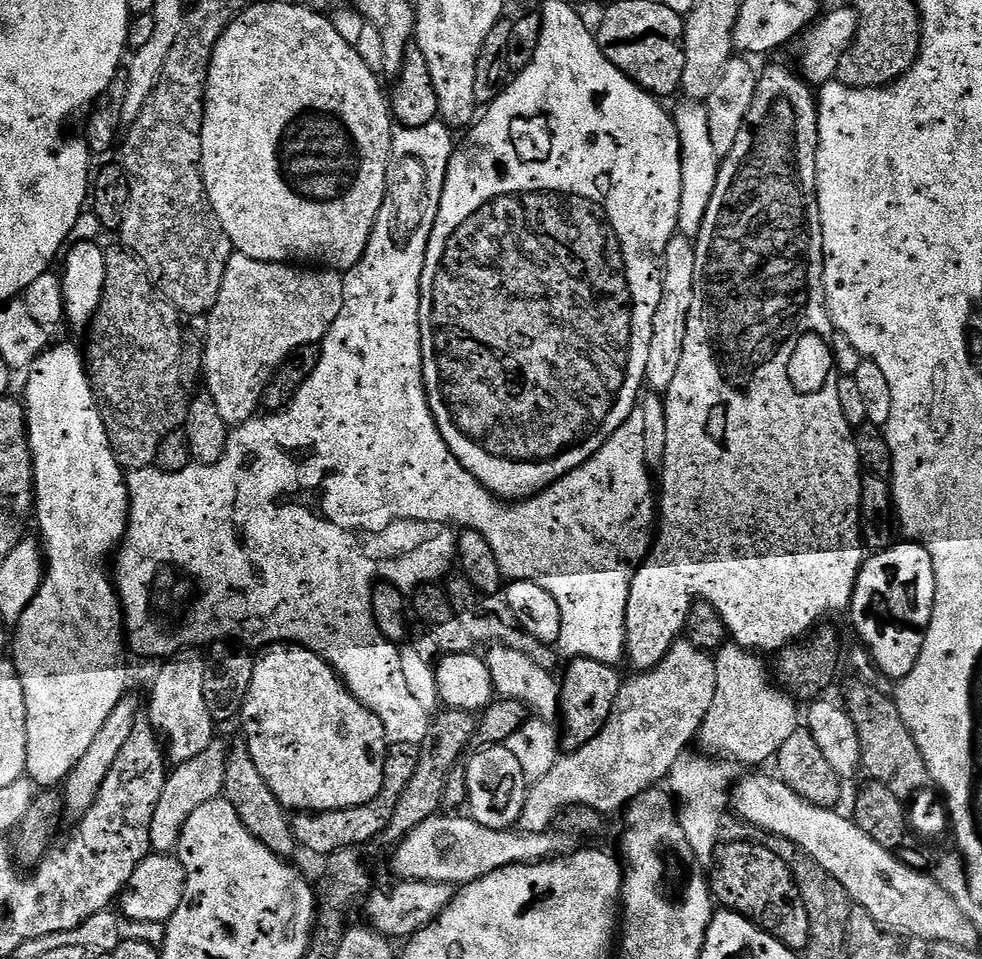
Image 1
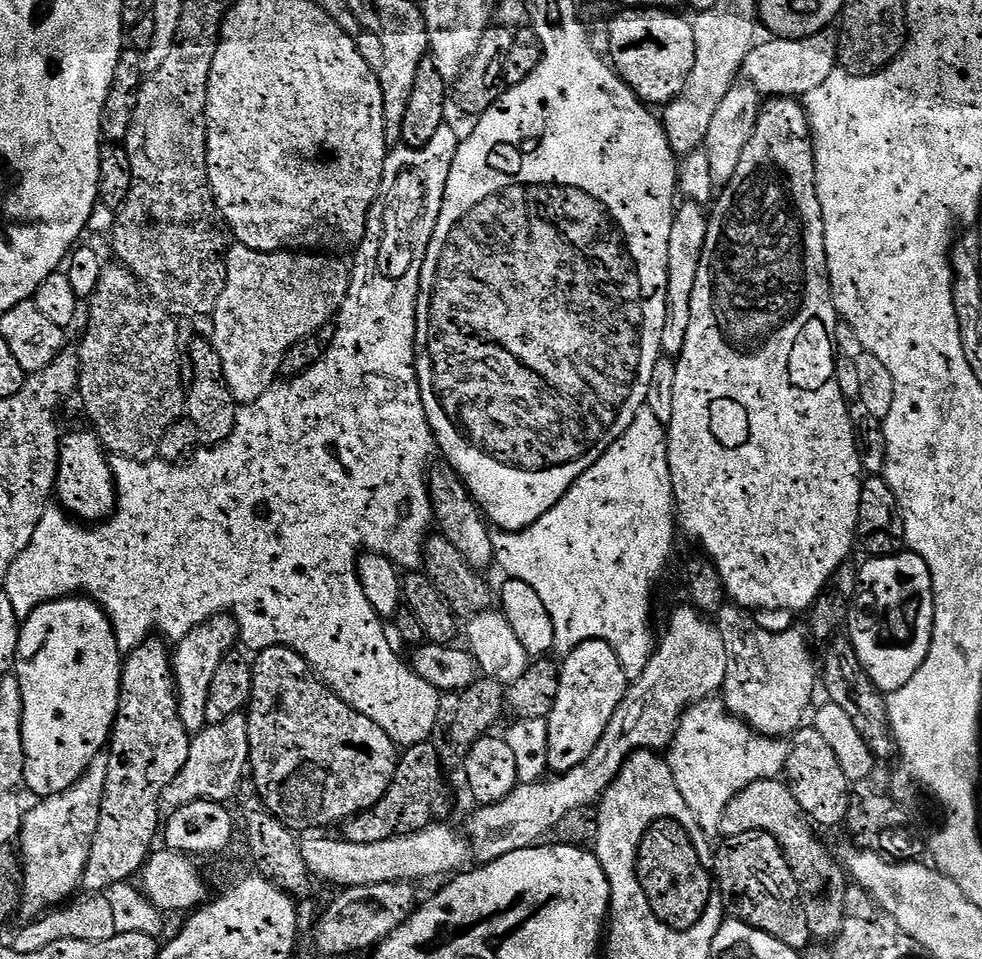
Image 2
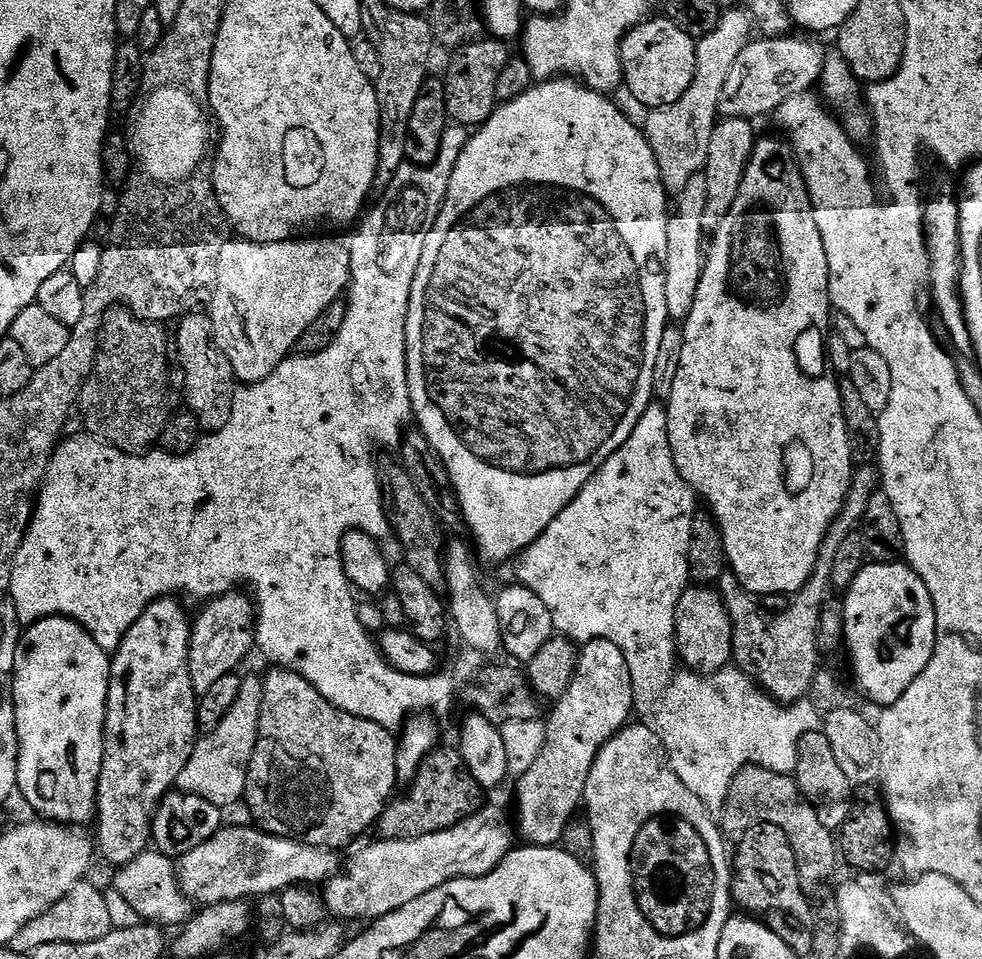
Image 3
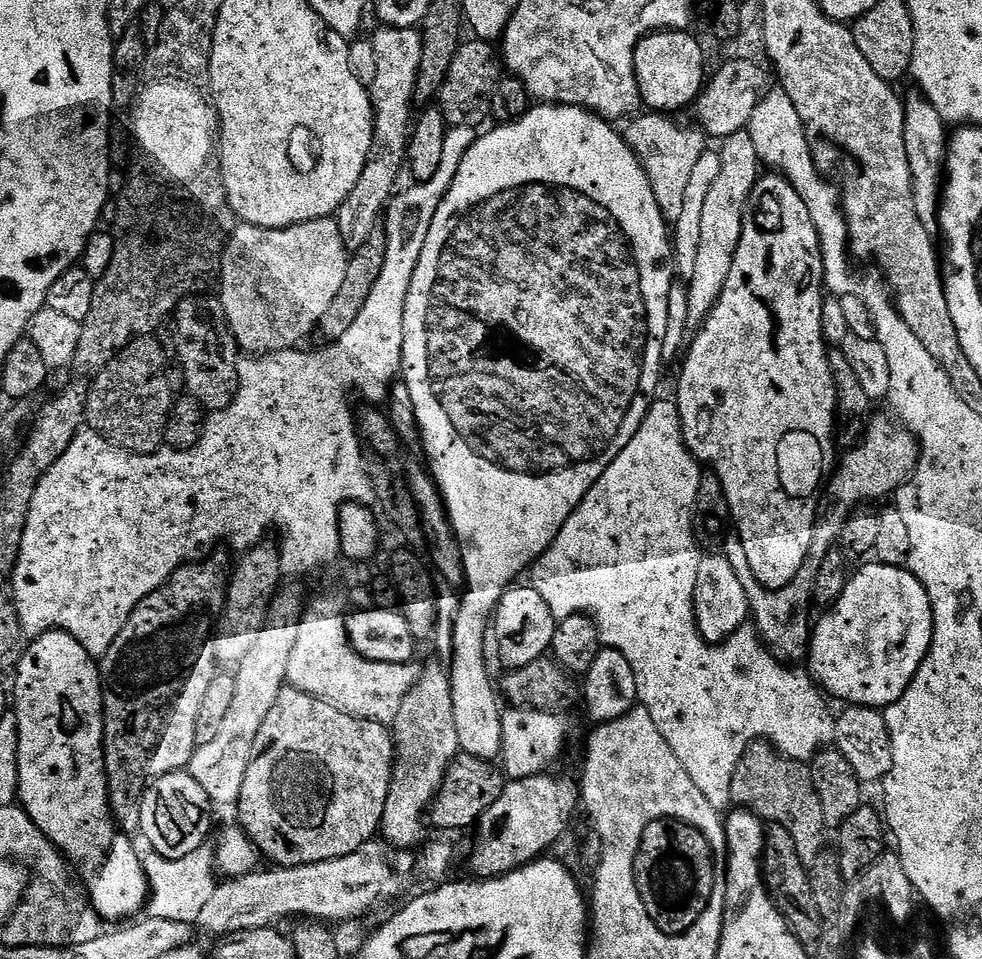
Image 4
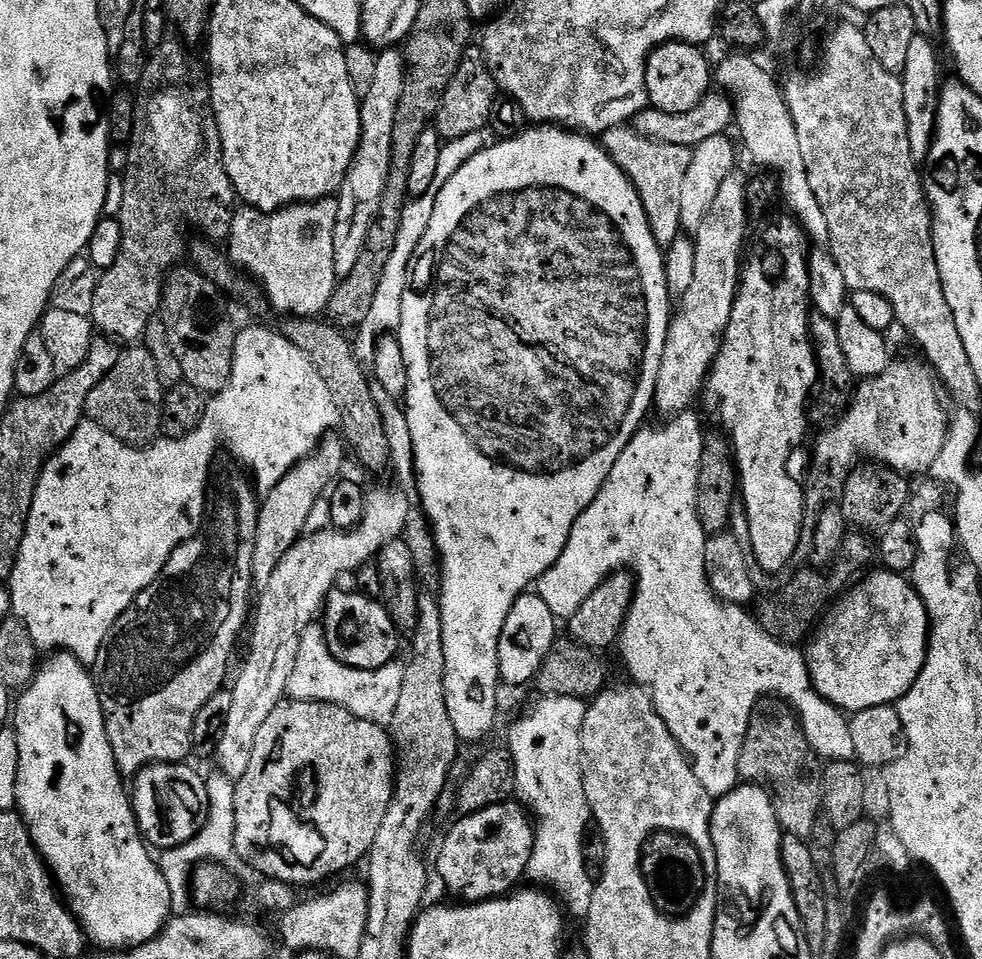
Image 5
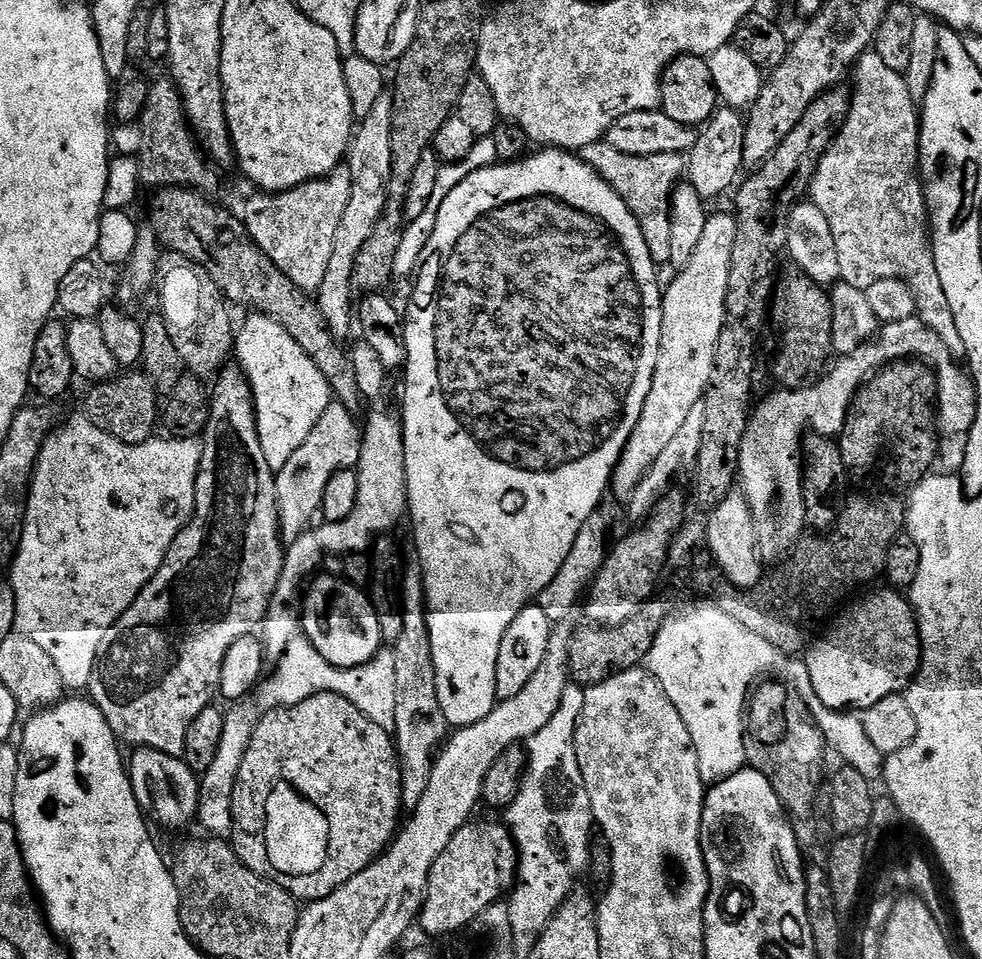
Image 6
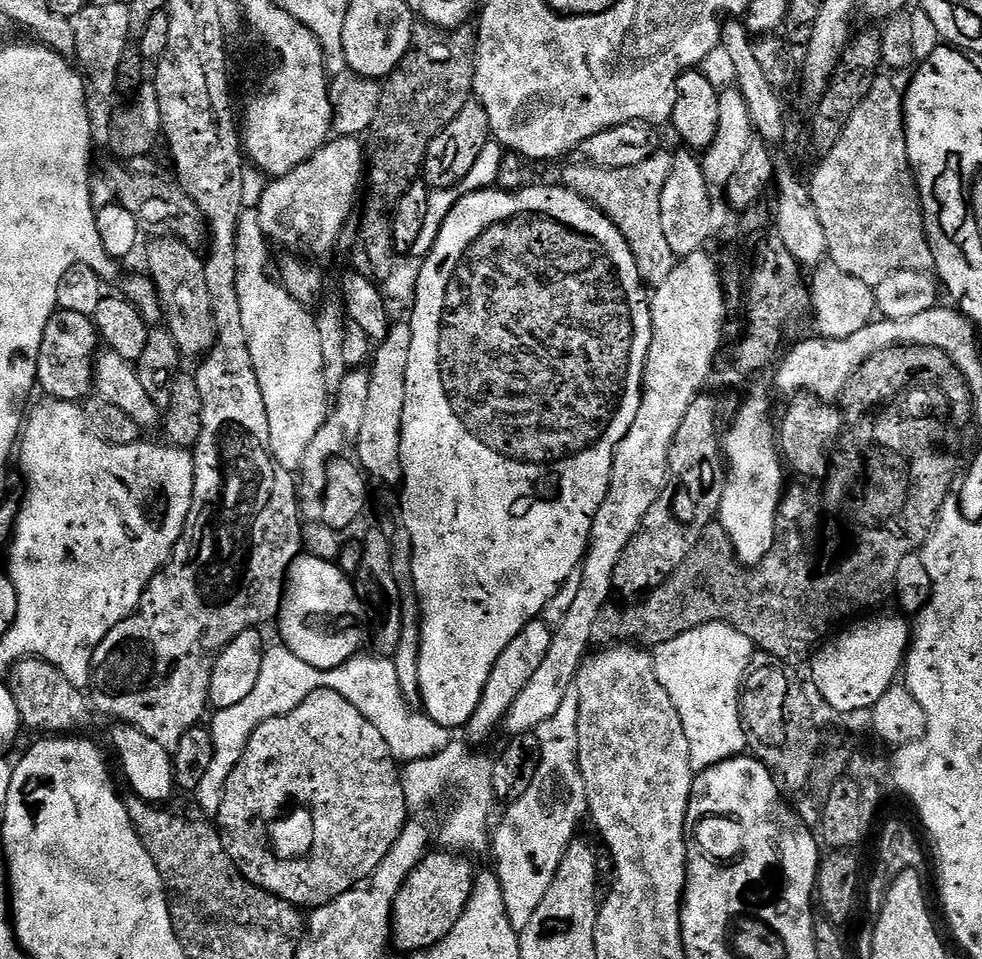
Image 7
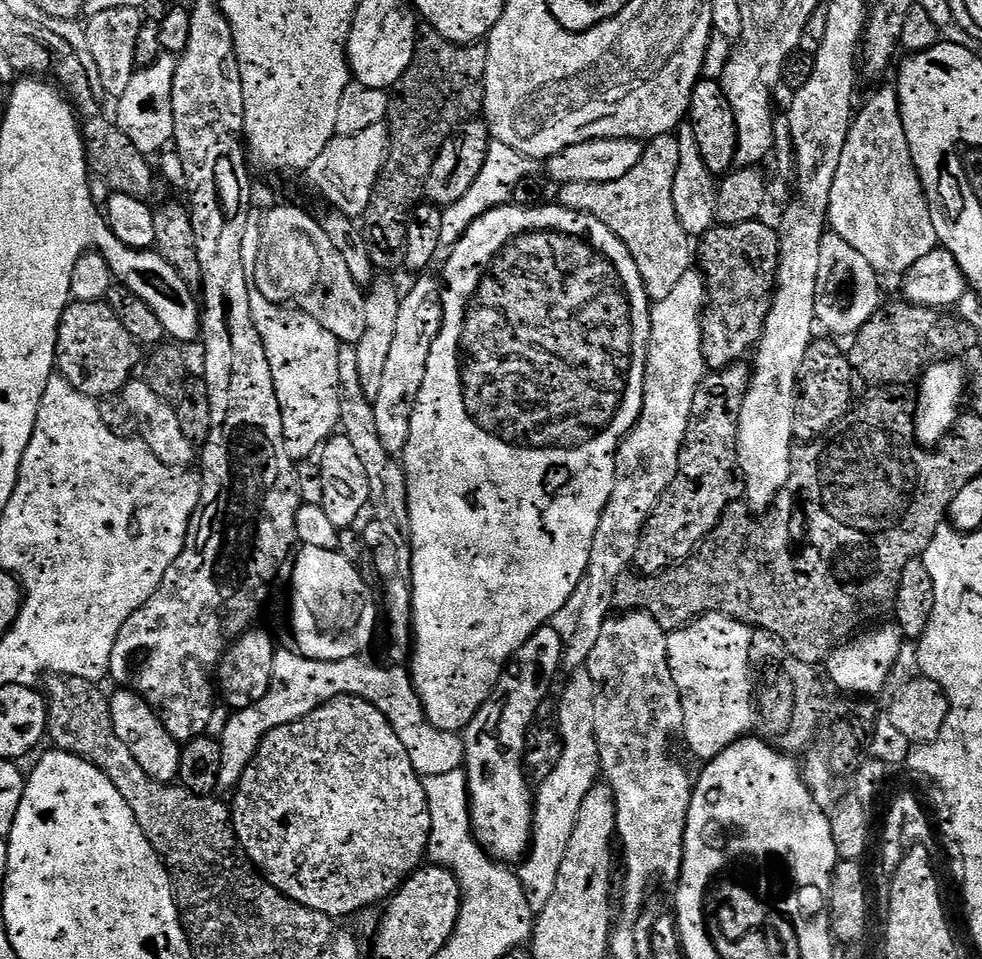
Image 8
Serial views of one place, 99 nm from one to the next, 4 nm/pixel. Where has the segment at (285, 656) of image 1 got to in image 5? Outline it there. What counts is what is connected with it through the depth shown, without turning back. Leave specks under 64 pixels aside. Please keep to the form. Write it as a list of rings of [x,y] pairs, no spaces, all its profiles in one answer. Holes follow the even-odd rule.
[[[318,701],[283,702],[277,706],[265,725],[258,730],[253,756],[249,769],[240,780],[235,781],[236,788],[236,829],[234,842],[237,854],[255,869],[261,877],[280,880],[284,884],[320,884],[356,863],[363,861],[374,846],[374,838],[378,838],[378,826],[382,826],[382,818],[386,818],[386,810],[392,801],[392,789],[396,783],[396,753],[389,729],[382,724],[363,720],[340,708],[338,705],[320,703]]]

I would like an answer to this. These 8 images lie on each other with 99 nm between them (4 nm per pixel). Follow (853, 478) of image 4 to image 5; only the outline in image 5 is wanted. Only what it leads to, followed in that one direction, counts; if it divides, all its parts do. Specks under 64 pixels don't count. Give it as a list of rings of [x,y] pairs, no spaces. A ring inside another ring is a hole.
[[[916,360],[889,363],[884,371],[861,379],[855,385],[854,395],[846,411],[835,424],[825,427],[814,440],[820,446],[820,456],[836,456],[836,468],[831,468],[832,472],[851,472],[859,465],[856,463],[860,459],[881,460],[884,463],[881,465],[885,469],[901,474],[909,474],[908,472],[924,474],[929,471],[944,444],[950,415],[948,416],[943,402],[940,401],[941,389],[938,387],[938,380],[932,368],[927,363],[921,363]]]

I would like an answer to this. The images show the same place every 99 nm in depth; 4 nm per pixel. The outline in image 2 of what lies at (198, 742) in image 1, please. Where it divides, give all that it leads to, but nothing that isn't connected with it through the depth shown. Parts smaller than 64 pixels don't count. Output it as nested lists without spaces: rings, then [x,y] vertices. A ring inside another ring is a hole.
[[[221,614],[194,626],[186,638],[175,645],[171,653],[172,674],[176,684],[176,701],[182,726],[190,734],[201,732],[206,726],[206,702],[210,693],[210,684],[222,660],[233,651],[240,640],[240,627],[230,614]]]

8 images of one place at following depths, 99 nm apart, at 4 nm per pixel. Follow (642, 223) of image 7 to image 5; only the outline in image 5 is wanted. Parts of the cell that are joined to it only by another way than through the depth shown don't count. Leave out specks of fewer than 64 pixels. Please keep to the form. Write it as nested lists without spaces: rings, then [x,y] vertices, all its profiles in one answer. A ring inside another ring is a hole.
[[[628,126],[611,128],[609,132],[603,133],[602,147],[638,190],[656,241],[662,246],[671,245],[682,232],[680,225],[682,184],[686,180],[688,167],[691,166],[693,149],[647,140],[645,136],[640,136]]]

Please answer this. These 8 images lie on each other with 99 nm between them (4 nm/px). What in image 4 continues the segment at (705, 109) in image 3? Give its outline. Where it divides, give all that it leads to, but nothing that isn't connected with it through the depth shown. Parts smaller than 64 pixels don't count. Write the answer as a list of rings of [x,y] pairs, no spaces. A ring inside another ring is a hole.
[[[653,112],[641,114],[644,115],[637,115],[628,122],[630,124],[626,130],[624,129],[624,137],[632,151],[640,159],[640,164],[648,176],[651,189],[654,190],[655,200],[659,204],[664,220],[674,224],[678,184],[680,184],[682,174],[691,177],[694,165],[700,160],[704,151],[703,135],[690,132],[688,127],[676,122],[677,119],[671,115]]]

